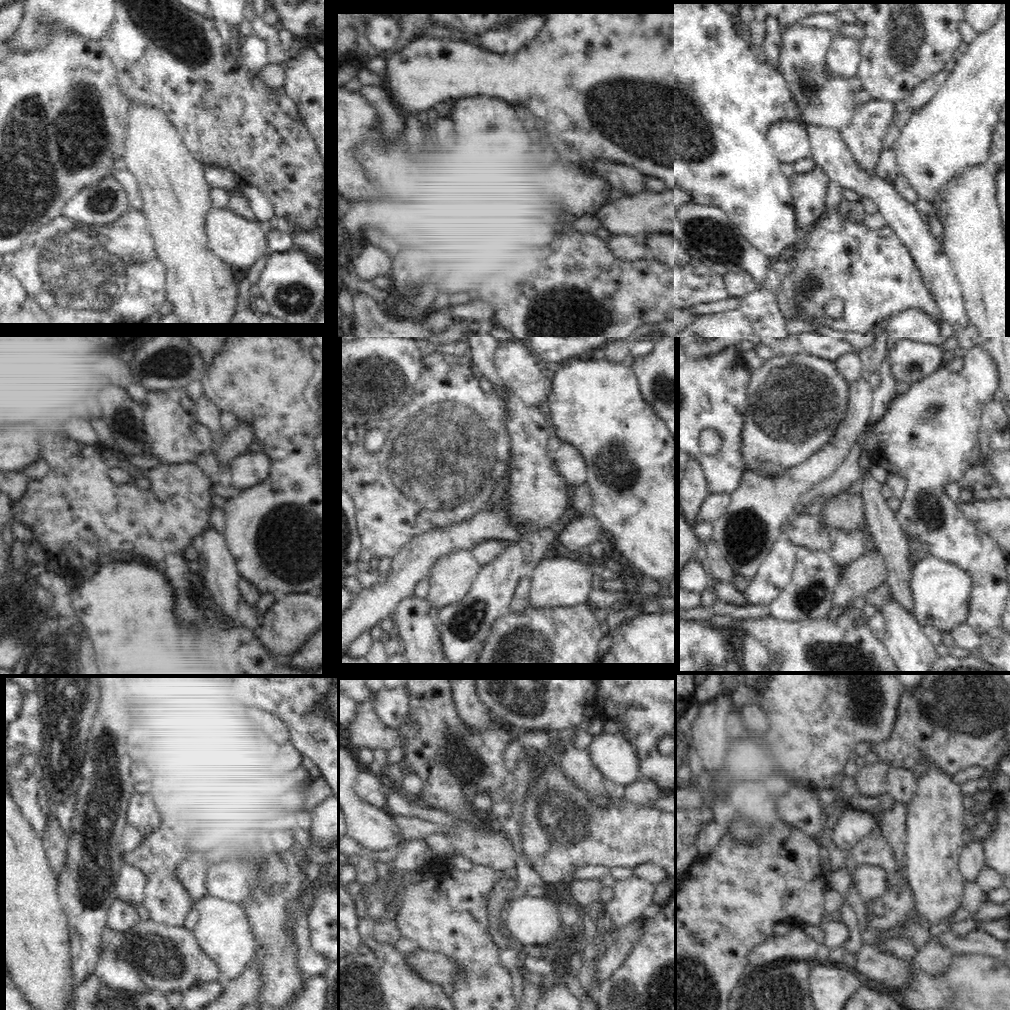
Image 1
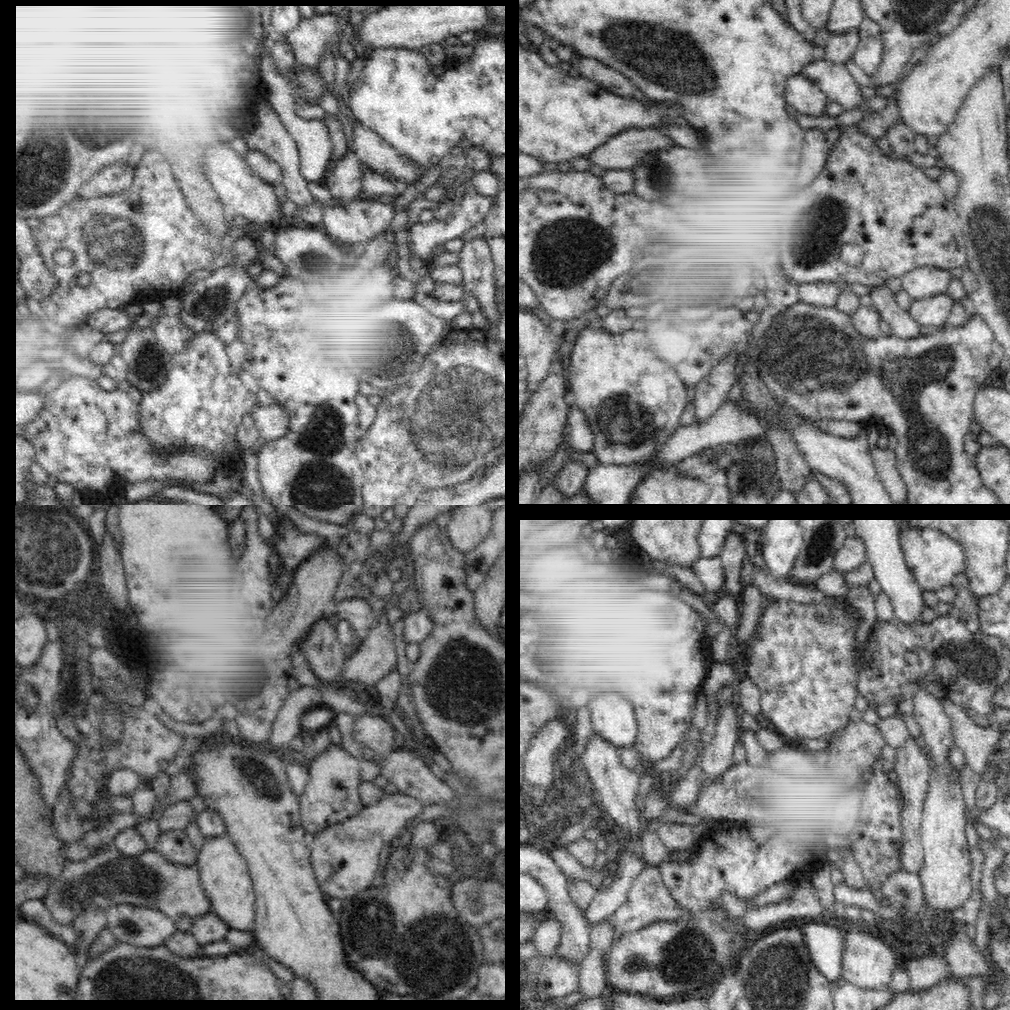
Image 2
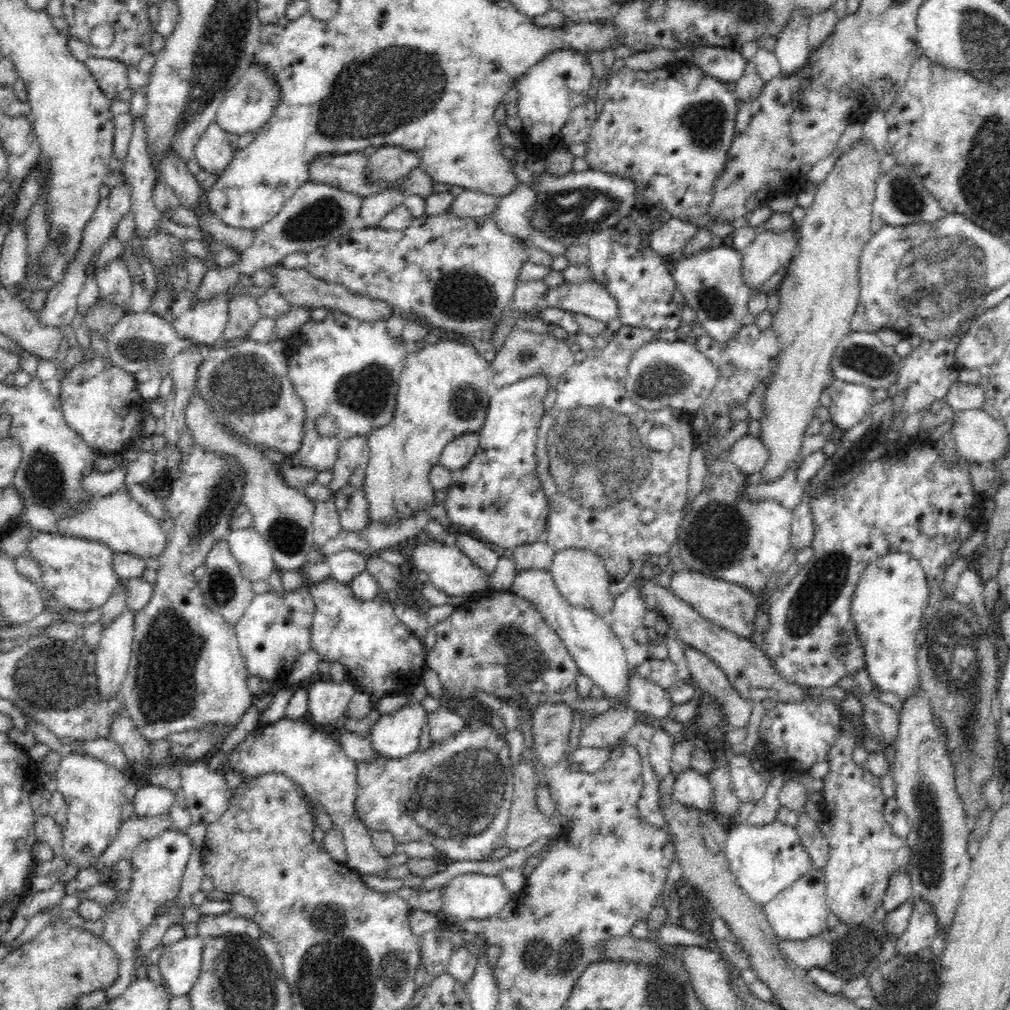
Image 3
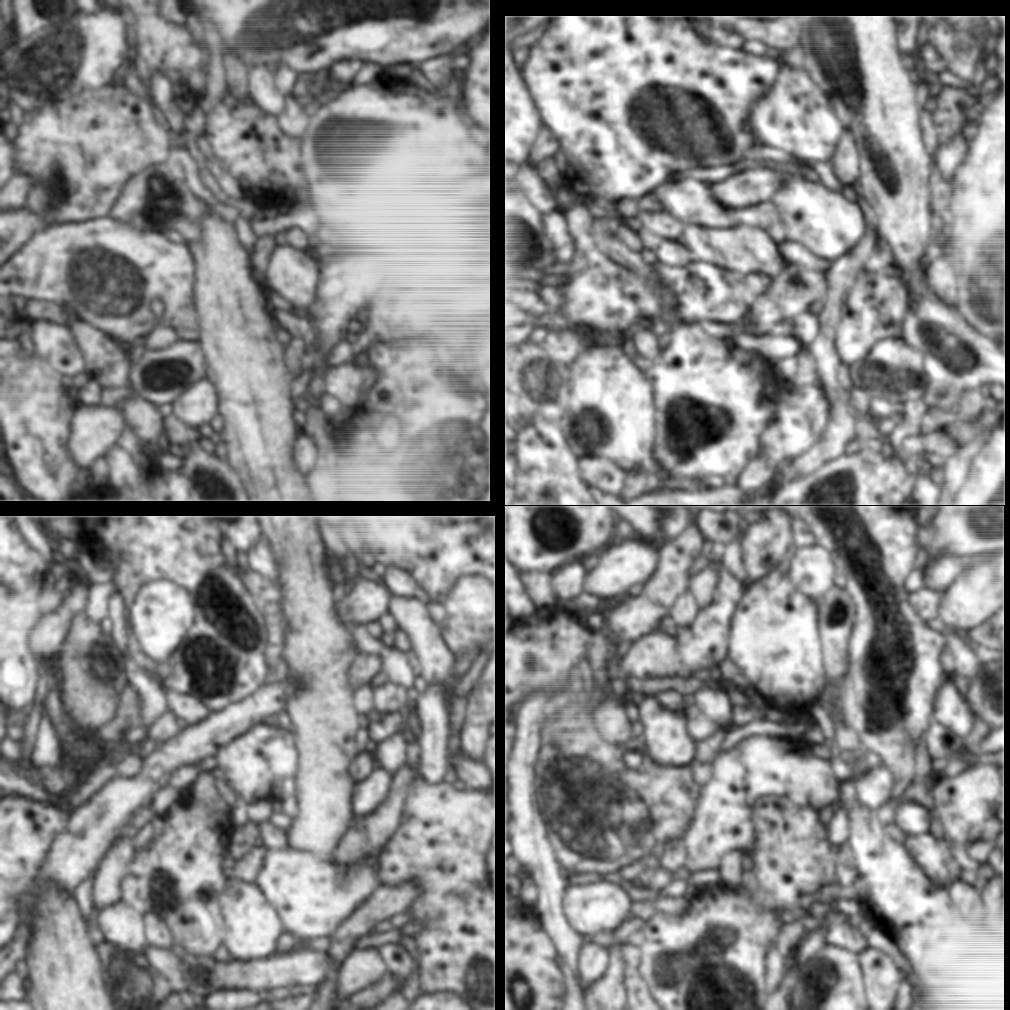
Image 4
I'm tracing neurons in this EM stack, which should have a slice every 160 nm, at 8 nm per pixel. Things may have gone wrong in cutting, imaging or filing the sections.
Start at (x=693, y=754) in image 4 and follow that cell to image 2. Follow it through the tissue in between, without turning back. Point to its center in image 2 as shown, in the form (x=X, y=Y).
(x=611, y=716)

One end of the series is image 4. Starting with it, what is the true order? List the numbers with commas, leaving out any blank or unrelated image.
4, 3, 1, 2

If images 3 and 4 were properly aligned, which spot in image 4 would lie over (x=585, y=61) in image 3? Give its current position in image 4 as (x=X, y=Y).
(x=463, y=68)

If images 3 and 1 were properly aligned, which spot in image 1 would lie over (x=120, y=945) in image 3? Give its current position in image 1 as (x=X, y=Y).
(x=902, y=971)

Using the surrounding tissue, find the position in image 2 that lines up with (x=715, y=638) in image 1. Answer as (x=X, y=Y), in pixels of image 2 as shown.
(x=722, y=605)

